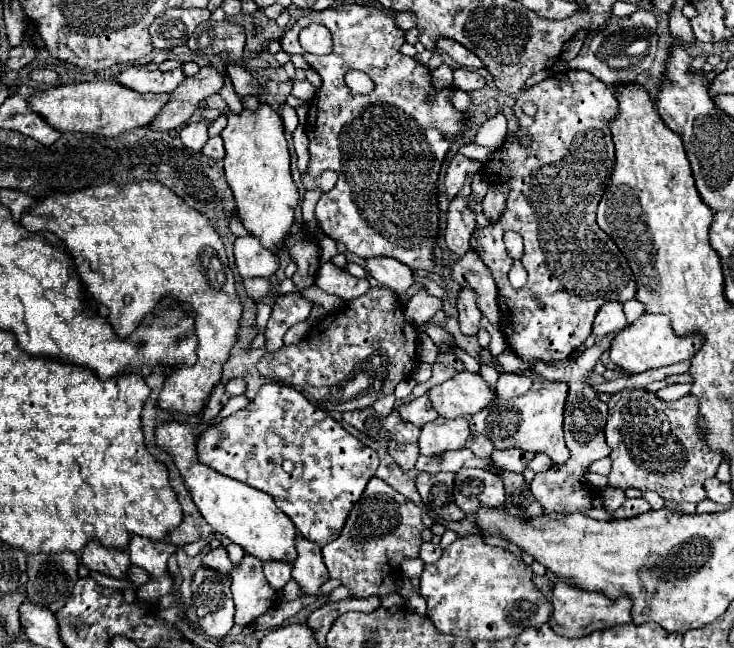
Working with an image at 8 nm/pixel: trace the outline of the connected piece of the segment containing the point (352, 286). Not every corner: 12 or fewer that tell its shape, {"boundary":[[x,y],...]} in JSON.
{"boundary":[[320,263],[316,285],[344,301],[368,293],[366,279]]}

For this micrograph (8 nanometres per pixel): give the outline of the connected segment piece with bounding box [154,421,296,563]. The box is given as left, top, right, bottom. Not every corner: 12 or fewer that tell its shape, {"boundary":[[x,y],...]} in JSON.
{"boundary":[[166,421],[174,459],[210,527],[262,561],[294,563],[296,527],[274,499],[198,461],[208,425]]}

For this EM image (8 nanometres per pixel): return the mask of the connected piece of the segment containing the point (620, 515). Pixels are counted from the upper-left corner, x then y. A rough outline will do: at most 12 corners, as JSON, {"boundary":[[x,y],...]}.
{"boundary":[[626,499],[614,513],[616,519],[650,511],[640,499]]}

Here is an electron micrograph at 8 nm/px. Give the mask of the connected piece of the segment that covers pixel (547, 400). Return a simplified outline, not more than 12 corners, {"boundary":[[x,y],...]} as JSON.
{"boundary":[[534,381],[526,395],[472,415],[468,445],[570,451],[562,435],[566,383]]}

